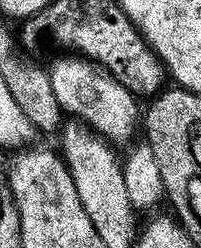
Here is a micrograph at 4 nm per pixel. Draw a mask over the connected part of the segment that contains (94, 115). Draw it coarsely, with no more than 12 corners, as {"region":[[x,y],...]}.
{"region":[[64,54],[48,68],[63,113],[120,146],[137,97],[101,65]]}

